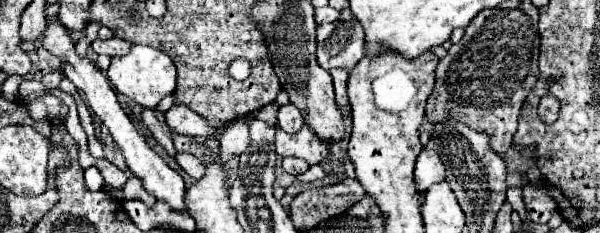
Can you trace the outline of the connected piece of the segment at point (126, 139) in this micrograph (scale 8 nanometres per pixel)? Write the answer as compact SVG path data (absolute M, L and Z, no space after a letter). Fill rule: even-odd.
M57 18L49 20L47 22L47 32L45 32L45 38L43 38L43 46L59 56L65 64L65 76L77 86L77 90L81 90L87 98L87 104L91 108L91 112L95 116L99 116L99 120L109 128L109 134L113 136L113 142L117 144L117 148L123 152L123 158L131 170L133 176L137 176L141 182L143 182L143 188L153 194L157 200L163 200L171 206L171 210L175 212L187 212L185 210L185 184L183 184L183 178L179 176L177 170L169 168L167 162L157 156L149 146L147 142L143 140L143 136L135 130L135 126L131 124L129 116L121 110L119 102L117 102L117 96L115 96L115 90L111 88L111 84L107 82L107 78L99 72L99 68L89 60L89 58L79 58L73 50L73 40L69 36L69 32L61 26L61 22Z

